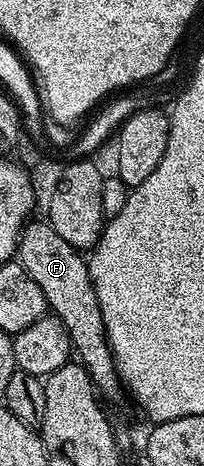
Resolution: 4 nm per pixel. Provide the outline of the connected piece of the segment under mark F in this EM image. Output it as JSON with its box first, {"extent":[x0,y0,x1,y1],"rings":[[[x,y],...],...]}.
{"extent":[18,220,122,399],"rings":[[[32,220],[20,232],[18,261],[30,272],[34,284],[42,288],[48,301],[48,310],[66,328],[68,339],[81,366],[86,368],[93,386],[105,399],[122,394],[122,383],[116,374],[116,361],[112,359],[112,349],[104,331],[102,312],[98,308],[98,296],[90,280],[90,272],[85,255],[75,250],[46,220]]]}

